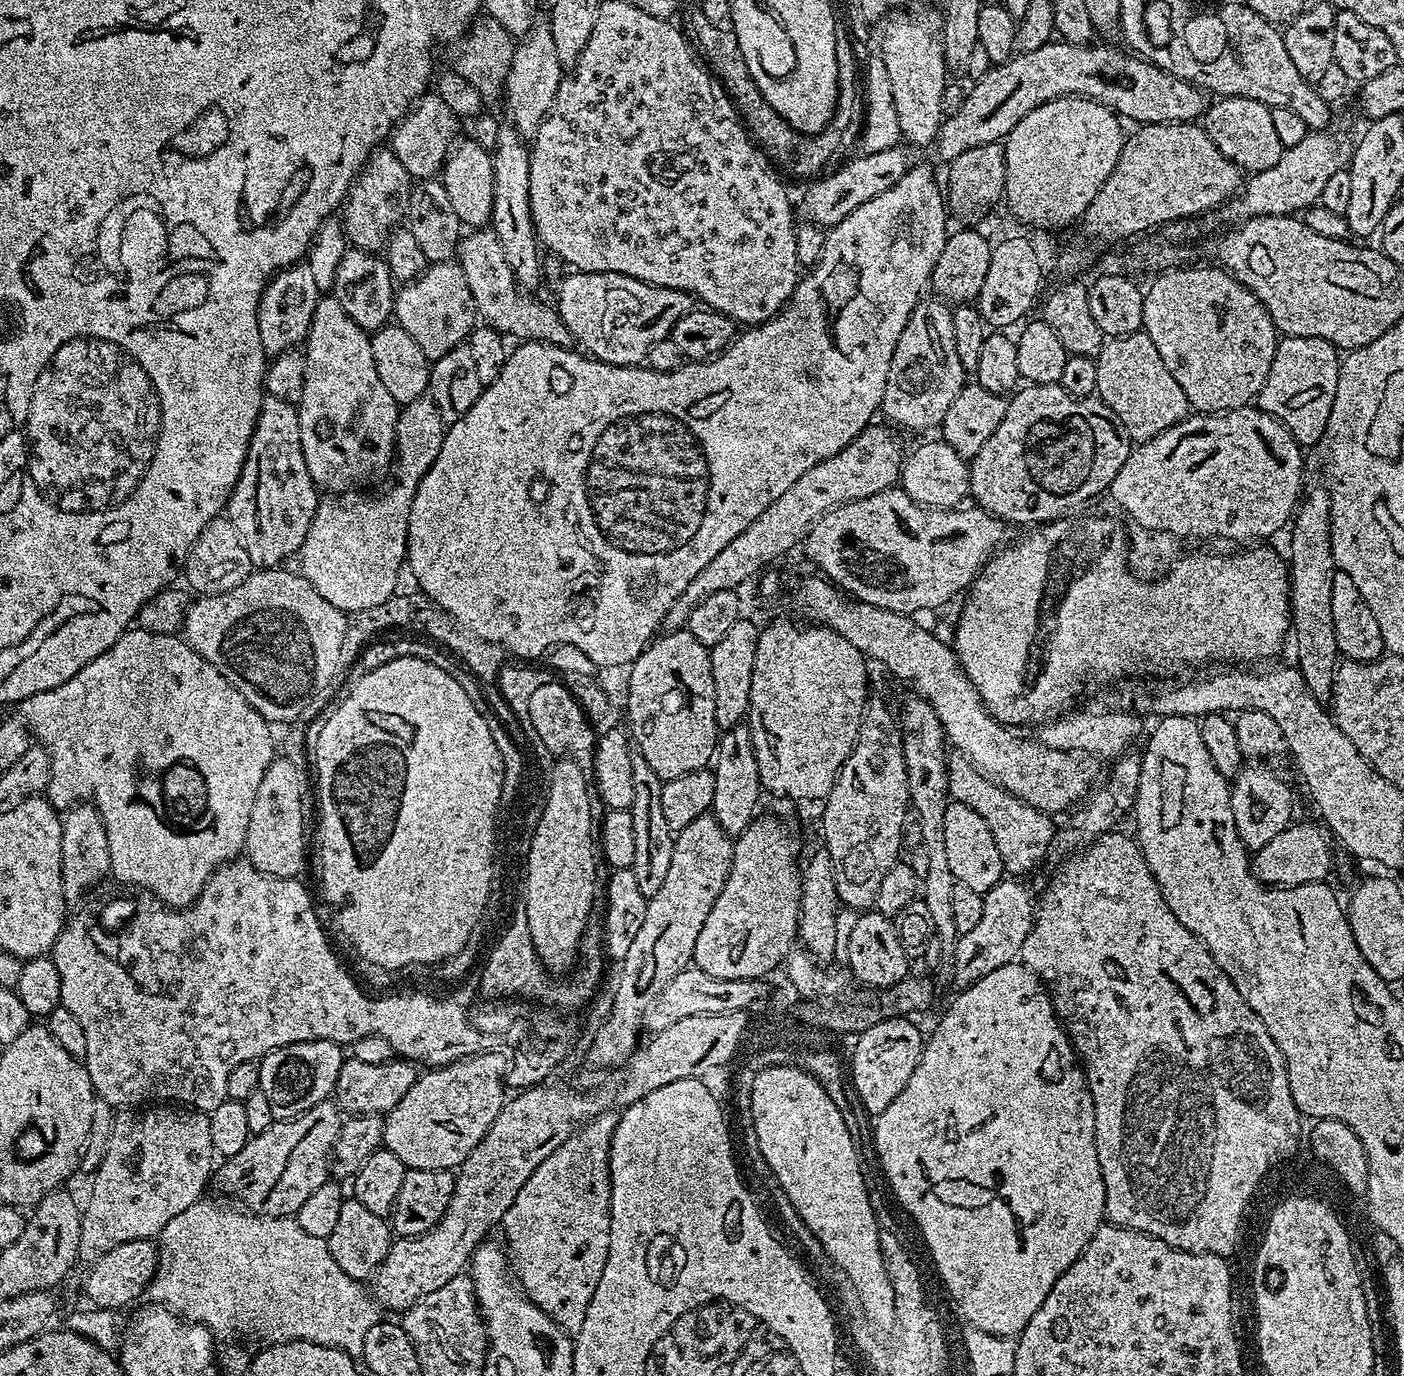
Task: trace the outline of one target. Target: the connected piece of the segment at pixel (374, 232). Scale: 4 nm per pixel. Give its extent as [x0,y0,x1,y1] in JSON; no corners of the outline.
[342,146,414,253]

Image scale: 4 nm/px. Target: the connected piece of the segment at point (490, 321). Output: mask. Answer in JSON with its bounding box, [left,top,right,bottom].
[458,229,575,348]

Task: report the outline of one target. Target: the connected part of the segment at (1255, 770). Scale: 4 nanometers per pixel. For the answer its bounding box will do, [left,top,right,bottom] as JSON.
[1230,762,1294,854]

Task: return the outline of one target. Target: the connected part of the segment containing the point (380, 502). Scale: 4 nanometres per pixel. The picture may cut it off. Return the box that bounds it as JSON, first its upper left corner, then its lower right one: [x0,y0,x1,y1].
[298,398,446,614]

